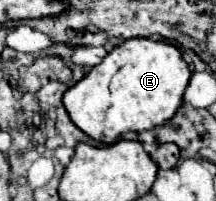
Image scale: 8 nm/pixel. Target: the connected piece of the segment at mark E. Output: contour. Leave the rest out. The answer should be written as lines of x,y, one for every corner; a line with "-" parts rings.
131,38
115,46
99,66
69,88
63,104
77,128
95,142
113,144
125,132
143,132
163,126
181,106
191,70
177,46
149,38

